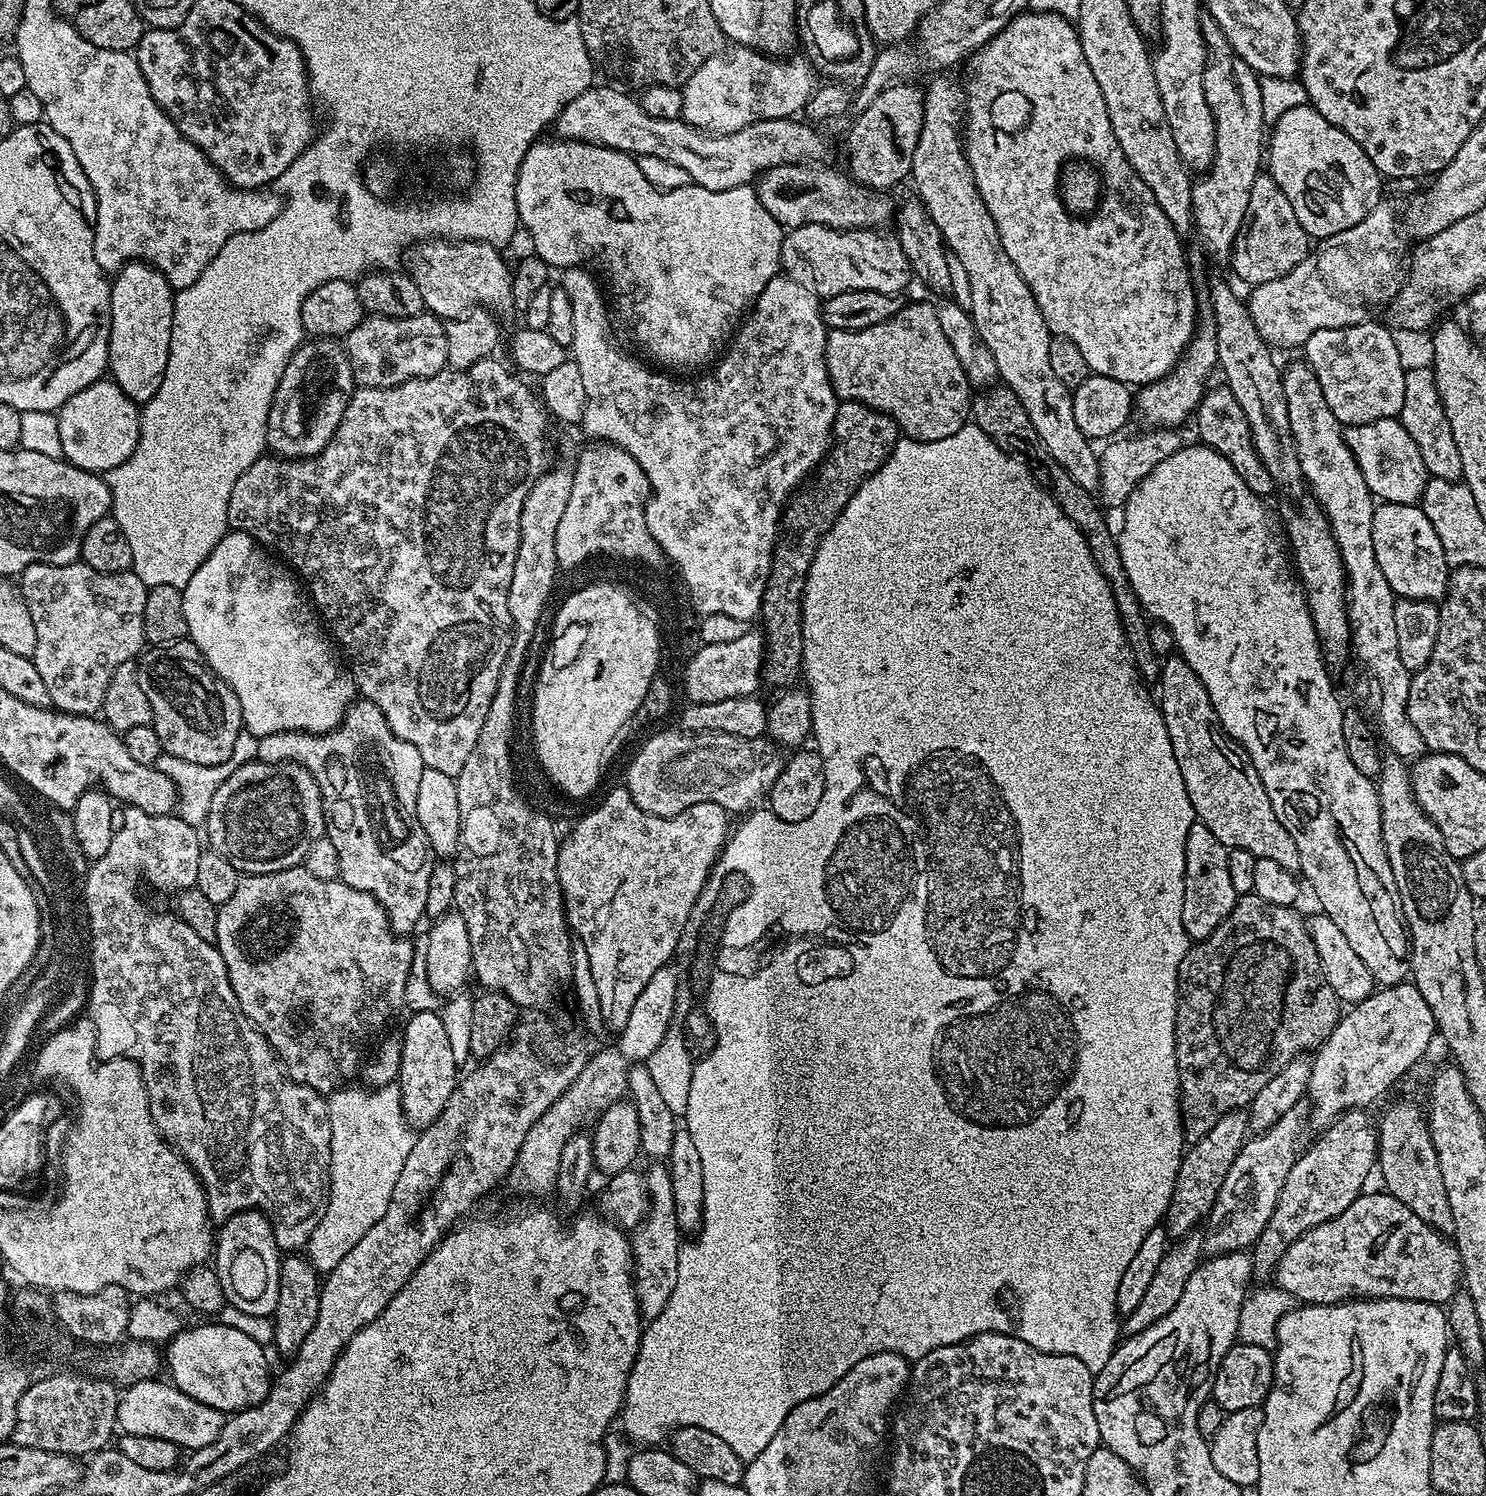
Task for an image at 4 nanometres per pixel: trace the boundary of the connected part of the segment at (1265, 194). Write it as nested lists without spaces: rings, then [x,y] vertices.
[[[1256,176],[1250,190],[1248,213],[1230,253],[1230,261],[1232,260],[1232,268],[1236,271],[1237,278],[1245,280],[1248,286],[1282,278],[1290,270],[1294,270],[1298,262],[1305,260],[1309,251],[1309,234],[1298,222],[1298,214],[1294,214],[1290,198],[1280,192],[1278,182],[1274,182],[1272,176]]]

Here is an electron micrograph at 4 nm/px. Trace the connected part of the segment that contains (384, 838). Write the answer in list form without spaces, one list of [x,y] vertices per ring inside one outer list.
[[[360,698],[344,715],[344,722],[331,732],[279,732],[258,739],[256,760],[262,764],[297,764],[318,782],[324,803],[324,827],[338,850],[340,879],[354,890],[368,892],[386,911],[393,932],[412,934],[419,920],[425,919],[426,889],[434,853],[428,847],[426,830],[418,822],[418,782],[424,763],[410,742],[402,742],[389,730],[386,718],[374,702]]]

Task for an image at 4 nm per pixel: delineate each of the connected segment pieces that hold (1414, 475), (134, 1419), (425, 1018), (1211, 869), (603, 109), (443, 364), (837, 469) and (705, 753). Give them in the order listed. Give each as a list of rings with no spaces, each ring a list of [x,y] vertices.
[[[1397,417],[1375,419],[1374,422],[1349,425],[1344,431],[1344,440],[1366,479],[1367,488],[1373,497],[1387,504],[1416,504],[1430,477],[1425,459],[1418,451],[1414,438],[1407,433]]]
[[[139,1380],[127,1385],[119,1393],[116,1411],[119,1431],[126,1436],[146,1434],[146,1438],[164,1438],[166,1442],[174,1442],[182,1450],[195,1450],[213,1442],[222,1431],[225,1413],[190,1398],[170,1382],[161,1380]]]
[[[439,1011],[412,1012],[409,1017],[400,1046],[398,1087],[408,1123],[413,1129],[423,1130],[436,1121],[438,1114],[442,1114],[450,1094],[456,1089],[458,1066],[454,1062],[454,1053],[450,1051],[446,1026],[442,1026]]]
[[[1193,822],[1190,826],[1190,834],[1186,834],[1186,870],[1184,871],[1184,893],[1182,894],[1182,926],[1186,930],[1189,941],[1199,942],[1205,940],[1234,910],[1238,894],[1234,890],[1234,885],[1230,883],[1230,862],[1228,861],[1228,850],[1218,838],[1214,838],[1214,833],[1210,831],[1210,826],[1199,822]]]
[[[585,87],[583,92],[575,93],[567,101],[568,104],[560,112],[556,120],[557,137],[565,140],[587,140],[594,144],[601,144],[604,148],[616,148],[619,152],[627,152],[635,157],[653,156],[666,158],[666,162],[674,162],[674,166],[682,166],[686,170],[689,181],[706,190],[730,190],[743,184],[751,185],[754,178],[759,177],[767,168],[782,164],[799,164],[801,162],[820,162],[828,152],[828,144],[815,132],[813,125],[808,122],[799,124],[799,119],[759,120],[750,126],[742,126],[733,132],[706,132],[702,128],[695,128],[684,119],[650,118],[646,110],[640,108],[640,101],[635,95],[627,96],[616,88]]]
[[[425,310],[410,318],[394,318],[393,316],[365,315],[354,330],[346,337],[346,351],[353,381],[362,388],[393,388],[407,380],[417,380],[433,376],[448,368],[446,354],[446,330],[444,320]]]
[[[841,401],[835,412],[835,422],[832,427],[832,442],[828,453],[817,467],[813,486],[806,492],[801,491],[791,499],[782,514],[782,527],[776,538],[772,551],[770,574],[766,578],[766,590],[760,603],[759,619],[764,620],[762,635],[764,637],[764,664],[760,668],[763,683],[775,690],[784,690],[797,683],[802,669],[802,608],[800,599],[804,597],[804,579],[810,575],[810,562],[820,547],[820,540],[827,535],[828,528],[835,524],[837,517],[844,511],[846,502],[852,500],[854,490],[870,474],[878,471],[882,462],[892,452],[898,442],[900,431],[895,422],[884,412],[874,411],[865,404],[852,401]]]
[[[675,731],[660,732],[650,737],[628,764],[626,787],[632,801],[643,812],[655,816],[677,816],[690,806],[698,806],[698,802],[714,802],[729,814],[744,814],[759,805],[772,791],[772,783],[778,778],[782,767],[782,752],[771,740],[764,736],[735,736],[725,732]]]

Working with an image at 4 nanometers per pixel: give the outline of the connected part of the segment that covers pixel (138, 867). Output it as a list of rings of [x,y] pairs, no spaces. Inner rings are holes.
[[[128,806],[124,808],[125,821],[123,823],[122,830],[116,838],[116,850],[118,850],[118,902],[116,906],[120,906],[120,918],[126,918],[126,900],[132,902],[132,895],[134,894],[134,900],[139,900],[137,904],[134,904],[132,908],[132,928],[128,930],[128,936],[126,936],[126,930],[118,930],[118,932],[124,932],[123,937],[118,937],[119,942],[114,942],[114,938],[108,942],[100,942],[100,938],[96,940],[96,951],[95,951],[95,961],[98,962],[96,967],[96,979],[92,981],[90,987],[87,989],[87,1005],[86,1005],[86,1016],[87,1019],[91,1020],[94,1030],[96,1031],[97,1037],[97,1053],[103,1059],[115,1059],[119,1058],[121,1060],[134,1060],[136,1065],[140,1067],[140,1073],[142,1074],[142,1082],[146,1086],[148,1091],[148,1109],[152,1115],[153,1120],[156,1121],[156,1127],[160,1129],[161,1136],[168,1141],[169,1144],[173,1145],[177,1152],[179,1152],[180,1157],[182,1157],[189,1165],[192,1167],[192,1171],[195,1172],[196,1177],[199,1178],[200,1184],[204,1187],[204,1193],[206,1194],[206,1202],[208,1203],[208,1219],[212,1222],[223,1222],[229,1220],[234,1214],[239,1212],[251,1212],[253,1210],[261,1212],[264,1216],[268,1217],[268,1221],[272,1224],[272,1237],[276,1239],[276,1247],[281,1250],[300,1250],[305,1247],[310,1238],[310,1234],[314,1230],[314,1226],[318,1226],[318,1222],[322,1222],[322,1214],[326,1214],[326,1206],[328,1205],[328,1175],[330,1174],[330,1118],[328,1117],[328,1102],[327,1099],[321,1093],[310,1090],[310,1086],[302,1086],[301,1084],[295,1084],[294,1081],[288,1079],[281,1063],[276,1059],[276,1052],[269,1046],[267,1038],[263,1036],[259,1028],[255,1024],[249,1022],[246,1018],[246,1014],[242,1010],[242,1006],[238,1006],[238,998],[234,994],[234,990],[230,986],[230,978],[228,977],[228,971],[226,970],[226,962],[222,962],[222,954],[216,948],[215,944],[206,942],[202,938],[198,938],[198,934],[194,934],[194,930],[190,930],[190,926],[186,926],[186,922],[180,919],[179,916],[173,914],[171,911],[168,912],[152,912],[149,914],[148,918],[144,922],[144,912],[145,912],[145,901],[142,899],[141,893],[138,891],[138,885],[140,876],[144,880],[149,880],[156,888],[176,888],[175,890],[183,890],[185,888],[196,887],[195,878],[197,877],[198,871],[198,858],[202,851],[202,845],[200,845],[200,840],[202,844],[202,836],[200,836],[195,827],[191,824],[187,824],[185,820],[180,817],[179,814],[173,814],[170,816],[155,816],[154,814],[146,814],[146,810],[138,810],[133,806]],[[131,832],[140,832],[140,843],[132,842],[128,835]]]

